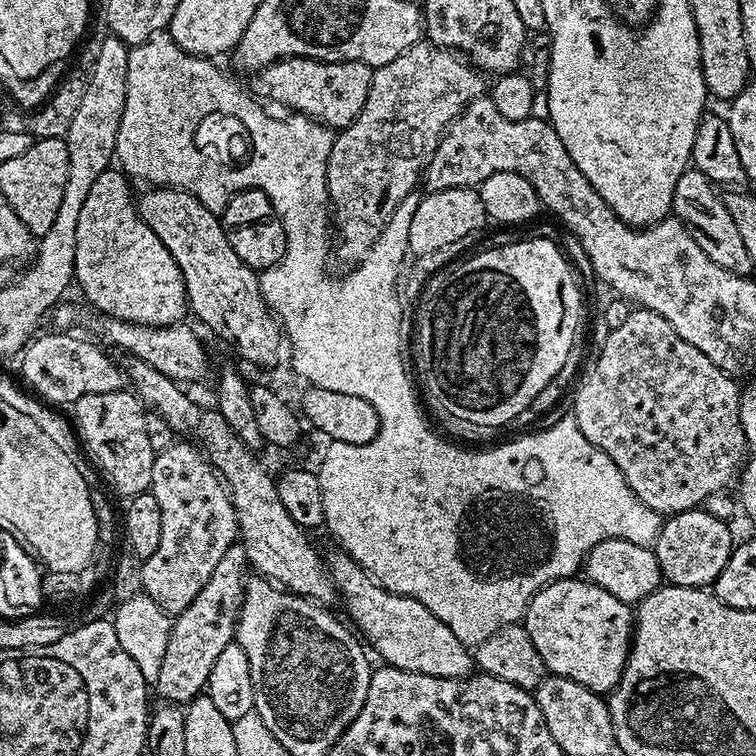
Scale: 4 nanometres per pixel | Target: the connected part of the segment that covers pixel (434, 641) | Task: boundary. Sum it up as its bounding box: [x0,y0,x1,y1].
[326,550,473,680]

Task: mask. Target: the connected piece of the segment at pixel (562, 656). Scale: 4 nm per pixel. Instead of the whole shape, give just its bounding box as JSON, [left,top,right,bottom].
[522,578,634,694]

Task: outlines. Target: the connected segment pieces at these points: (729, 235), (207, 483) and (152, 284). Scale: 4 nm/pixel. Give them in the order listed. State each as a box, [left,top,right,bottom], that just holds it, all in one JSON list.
[[672,167,754,276],[141,442,238,618],[74,167,189,328]]

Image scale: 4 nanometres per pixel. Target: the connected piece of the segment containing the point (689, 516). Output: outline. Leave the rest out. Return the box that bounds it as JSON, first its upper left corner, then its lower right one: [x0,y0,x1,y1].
[654,508,734,588]

